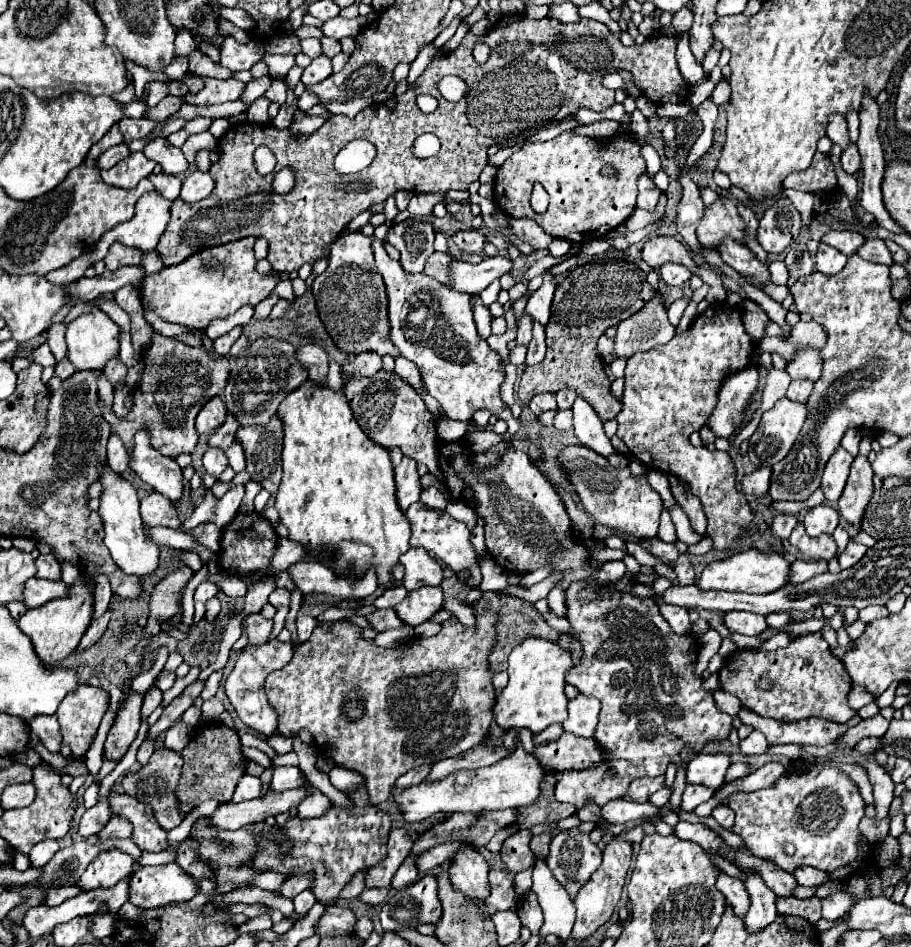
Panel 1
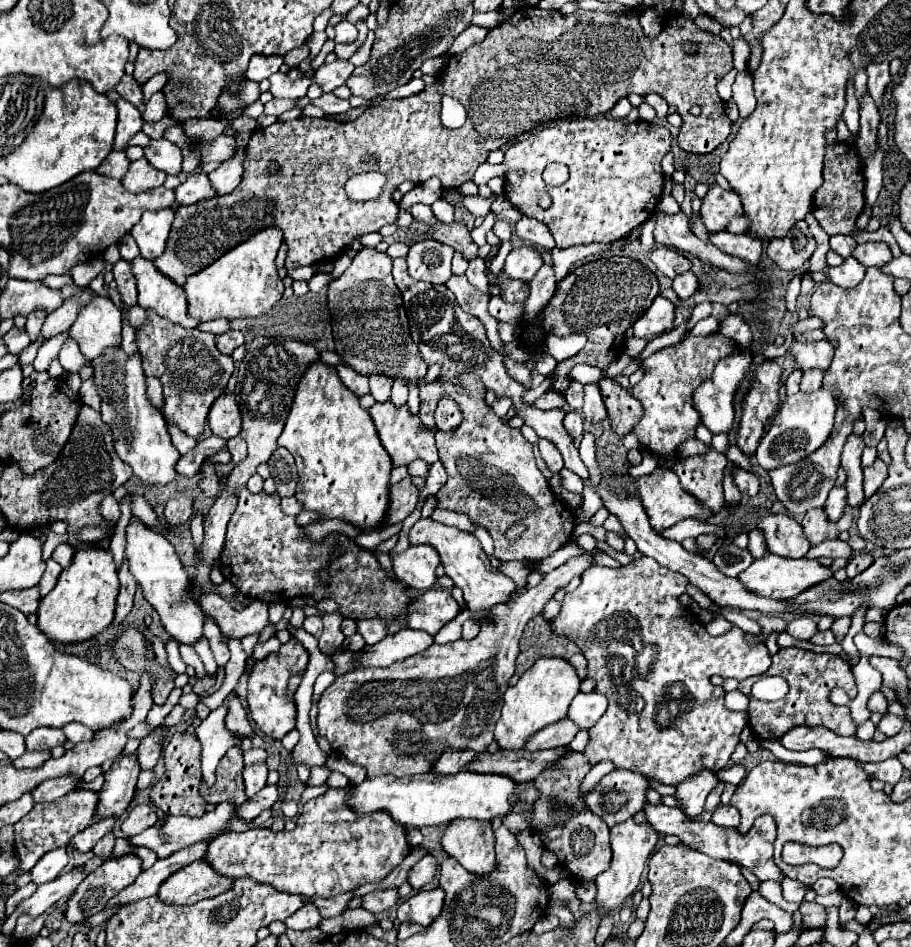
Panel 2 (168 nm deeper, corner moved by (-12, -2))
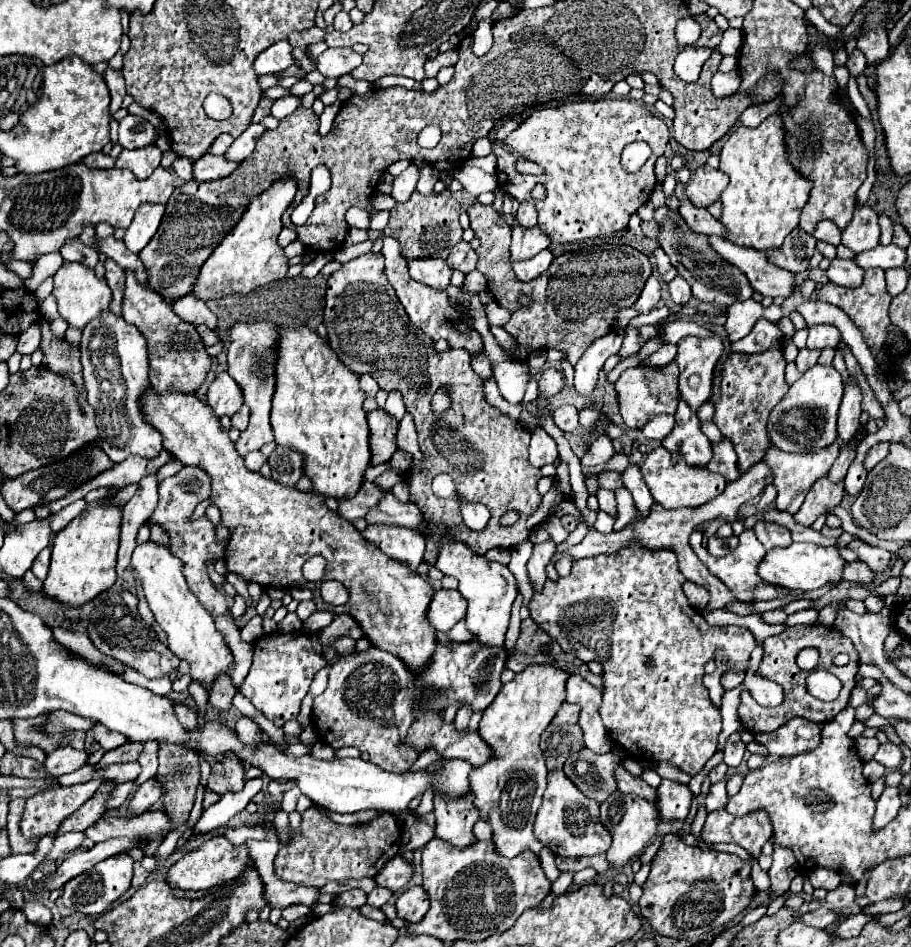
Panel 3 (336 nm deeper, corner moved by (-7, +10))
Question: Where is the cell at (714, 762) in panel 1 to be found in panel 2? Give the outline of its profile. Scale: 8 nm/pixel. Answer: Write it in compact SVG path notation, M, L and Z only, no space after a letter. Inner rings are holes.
M702 770L700 774L694 774L692 778L686 778L684 782L680 782L676 786L674 798L680 802L682 812L686 814L686 818L696 818L702 814L702 806L706 802L706 796L710 794L710 790L718 784L718 778L714 772L710 770Z

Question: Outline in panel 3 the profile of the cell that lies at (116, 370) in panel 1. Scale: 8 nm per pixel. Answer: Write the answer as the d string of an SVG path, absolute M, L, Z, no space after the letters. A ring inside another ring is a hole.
M111 258L105 260L105 270L107 270L107 284L113 292L113 300L109 310L117 316L121 316L121 308L123 308L123 290L125 290L125 270L121 266L117 266Z

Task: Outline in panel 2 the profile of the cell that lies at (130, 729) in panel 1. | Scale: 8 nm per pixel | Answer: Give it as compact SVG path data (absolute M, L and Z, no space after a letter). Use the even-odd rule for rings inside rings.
M134 754L118 758L112 764L112 768L104 774L106 782L98 792L100 800L96 808L96 818L92 818L92 822L98 822L100 818L120 818L126 814L134 798L138 774L140 774L140 766Z

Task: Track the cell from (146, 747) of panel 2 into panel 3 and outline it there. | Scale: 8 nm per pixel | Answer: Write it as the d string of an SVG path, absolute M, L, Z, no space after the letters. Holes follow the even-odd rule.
M125 742L119 748L113 748L105 752L105 756L99 762L99 768L109 766L109 764L121 764L121 762L137 762L139 754L143 752L143 742Z

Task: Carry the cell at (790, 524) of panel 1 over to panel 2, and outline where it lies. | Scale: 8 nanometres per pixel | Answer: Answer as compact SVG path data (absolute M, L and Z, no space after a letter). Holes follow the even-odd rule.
M788 514L760 516L756 522L756 528L764 532L770 554L804 558L806 552L812 548L812 544L808 544L808 538L802 532L802 526Z

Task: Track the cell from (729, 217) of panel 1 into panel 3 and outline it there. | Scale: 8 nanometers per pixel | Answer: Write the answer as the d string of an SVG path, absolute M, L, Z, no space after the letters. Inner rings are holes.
M701 166L695 170L687 184L687 196L697 208L709 208L715 200L721 198L721 192L727 188L729 178L711 166Z

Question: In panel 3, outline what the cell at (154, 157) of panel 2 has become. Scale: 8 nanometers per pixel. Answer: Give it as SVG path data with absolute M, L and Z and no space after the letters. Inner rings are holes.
M127 114L121 122L119 122L119 144L127 150L135 150L135 148L147 148L153 146L157 140L155 128L139 116Z

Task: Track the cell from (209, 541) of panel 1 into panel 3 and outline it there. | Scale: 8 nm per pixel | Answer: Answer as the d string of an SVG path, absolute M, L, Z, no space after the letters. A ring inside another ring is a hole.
M181 468L175 476L165 478L159 484L159 504L155 508L155 514L151 516L153 522L161 524L169 536L171 536L171 544L169 549L179 560L183 560L185 564L185 578L187 584L191 586L191 592L199 598L199 602L203 604L203 608L213 616L229 616L229 606L227 606L227 598L223 592L219 592L219 588L213 586L213 582L207 576L205 570L205 562L211 558L221 558L223 556L223 544L217 542L215 538L215 526L209 522L207 518L200 518L191 521L191 514L195 510L195 506L204 500L207 500L207 494L211 490L211 480L207 480L207 474L203 474L203 470L195 470L195 468ZM191 484L191 486L189 486Z

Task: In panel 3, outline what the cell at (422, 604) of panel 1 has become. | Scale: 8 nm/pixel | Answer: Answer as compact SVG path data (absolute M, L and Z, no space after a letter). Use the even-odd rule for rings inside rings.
M435 590L433 600L427 610L429 624L439 632L449 632L467 610L467 602L463 602L461 594L457 590Z

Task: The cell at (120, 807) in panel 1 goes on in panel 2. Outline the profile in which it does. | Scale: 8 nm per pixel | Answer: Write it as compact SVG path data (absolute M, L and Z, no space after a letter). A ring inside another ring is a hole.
M328 788L322 796L310 800L304 804L302 814L298 816L298 824L292 832L272 832L270 828L250 828L246 832L228 832L214 838L208 846L206 860L212 864L212 868L232 880L238 880L242 876L250 876L258 882L270 884L280 892L300 894L304 898L322 896L330 898L336 894L352 892L354 888L366 884L366 882L380 882L384 880L410 852L408 840L406 840L406 828L392 822L392 818L386 812L374 812L366 816L354 814L346 806L346 790L344 788Z

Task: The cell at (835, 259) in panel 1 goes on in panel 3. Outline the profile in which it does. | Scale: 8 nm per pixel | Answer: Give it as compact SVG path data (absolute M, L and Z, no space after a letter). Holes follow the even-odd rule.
M835 258L835 260L831 260L831 266L829 266L829 270L827 270L827 278L829 278L833 284L847 286L847 288L857 288L857 286L861 286L863 274L865 274L865 270L859 270L855 258L849 258L849 260Z

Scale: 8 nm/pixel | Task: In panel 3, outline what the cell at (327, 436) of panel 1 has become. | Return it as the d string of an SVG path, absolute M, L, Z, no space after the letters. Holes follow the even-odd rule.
M285 328L283 330L283 338L279 338L279 362L277 362L277 384L275 384L275 396L273 396L273 410L271 410L271 426L273 426L273 434L275 434L275 442L277 444L285 444L289 448L293 448L295 452L299 452L303 458L305 458L305 464L303 464L303 474L313 482L313 492L317 494L323 494L323 496L331 496L331 498L353 498L361 484L363 484L363 476L365 476L365 470L371 466L371 446L369 446L369 424L367 424L367 416L365 416L365 410L363 410L363 400L365 400L365 392L359 388L359 376L353 374L351 370L347 370L335 356L335 352L331 350L329 342L323 340L321 336L317 336L317 332L311 332L311 330L291 330L291 328Z

